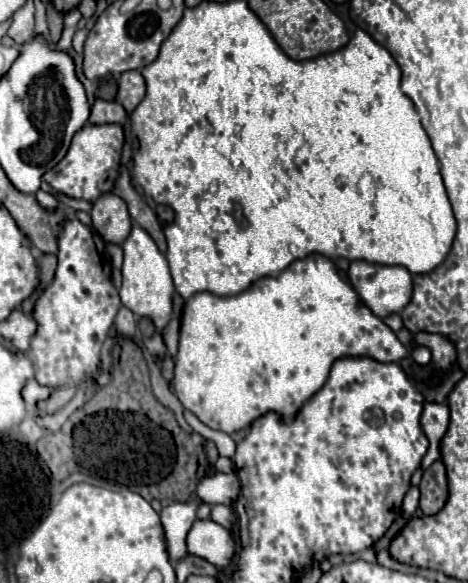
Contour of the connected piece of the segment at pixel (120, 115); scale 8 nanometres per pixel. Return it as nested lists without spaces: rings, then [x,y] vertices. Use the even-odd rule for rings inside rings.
[[[96,99],[96,103],[92,105],[92,113],[90,113],[90,123],[126,123],[126,111],[120,103],[116,101],[104,101],[104,99]]]

